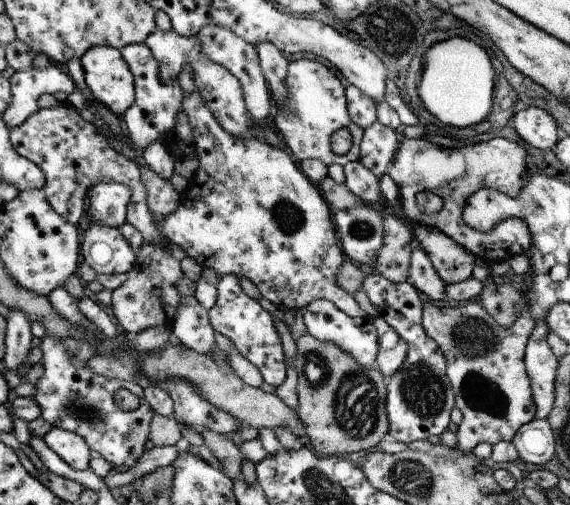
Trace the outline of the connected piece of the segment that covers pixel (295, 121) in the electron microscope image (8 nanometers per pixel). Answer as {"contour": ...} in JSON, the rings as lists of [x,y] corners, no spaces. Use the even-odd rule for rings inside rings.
{"contour":[[[291,57],[285,82],[287,101],[283,102],[282,106],[277,106],[274,127],[289,147],[288,150],[296,155],[298,160],[317,159],[323,161],[327,167],[332,163],[345,166],[347,163],[358,161],[363,129],[349,116],[345,87],[340,79],[336,79],[334,73],[326,69],[320,61]],[[342,127],[350,130],[351,146],[346,155],[339,156],[330,151],[330,135]]]}

